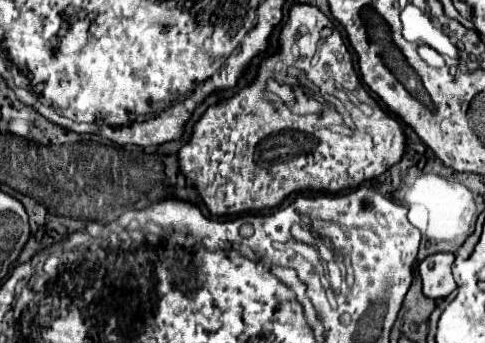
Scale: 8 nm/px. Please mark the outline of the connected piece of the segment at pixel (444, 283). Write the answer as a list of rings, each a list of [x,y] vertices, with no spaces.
[[[435,253],[419,263],[422,292],[426,297],[447,297],[455,289],[455,281],[451,275],[453,261],[453,253]]]

